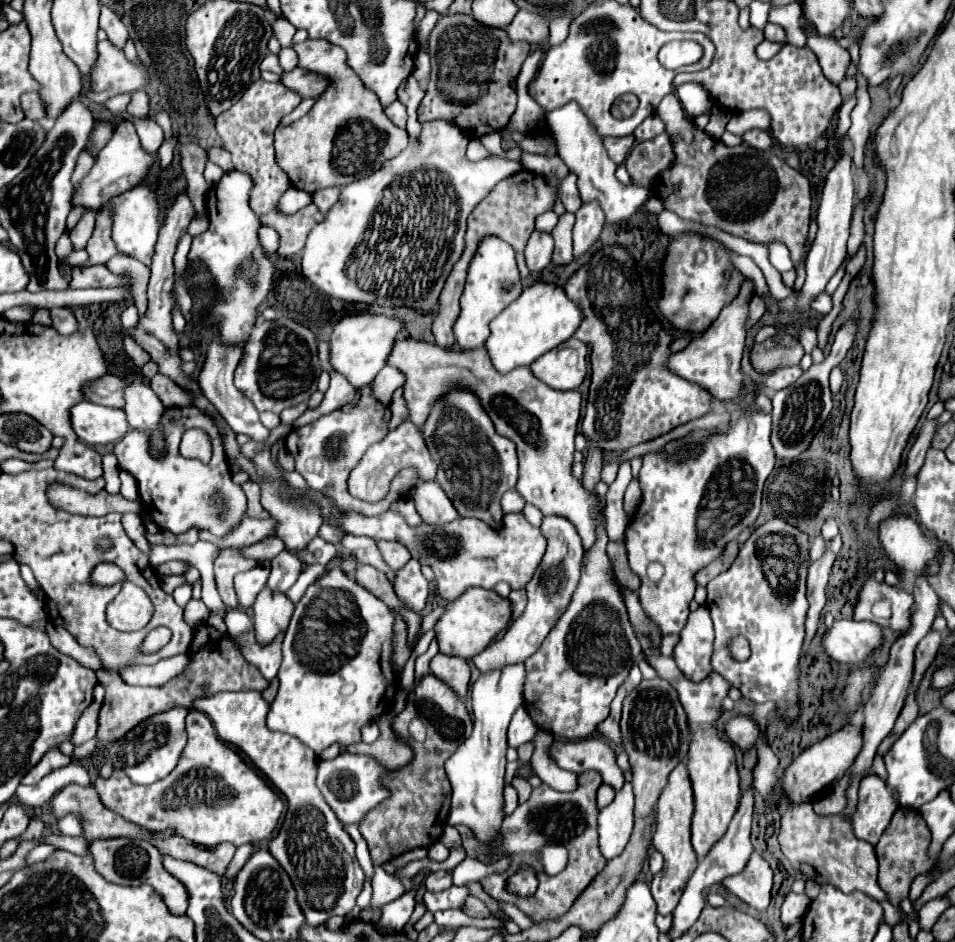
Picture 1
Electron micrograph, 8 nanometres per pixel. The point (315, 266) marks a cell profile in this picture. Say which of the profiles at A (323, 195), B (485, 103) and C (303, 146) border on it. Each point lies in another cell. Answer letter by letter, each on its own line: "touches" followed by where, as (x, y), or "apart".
A: touches (335, 201)
B: touches (451, 122)
C: touches (378, 168)

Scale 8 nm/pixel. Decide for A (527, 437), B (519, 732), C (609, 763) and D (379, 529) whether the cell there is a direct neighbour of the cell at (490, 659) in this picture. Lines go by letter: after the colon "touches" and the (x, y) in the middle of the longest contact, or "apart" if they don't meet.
A: touches (573, 526)
B: apart
C: apart
D: touches (541, 557)

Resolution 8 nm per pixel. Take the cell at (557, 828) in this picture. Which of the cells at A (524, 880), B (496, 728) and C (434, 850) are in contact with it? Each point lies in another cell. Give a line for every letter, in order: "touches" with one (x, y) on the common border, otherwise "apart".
A: touches (536, 877)
B: touches (501, 823)
C: apart

